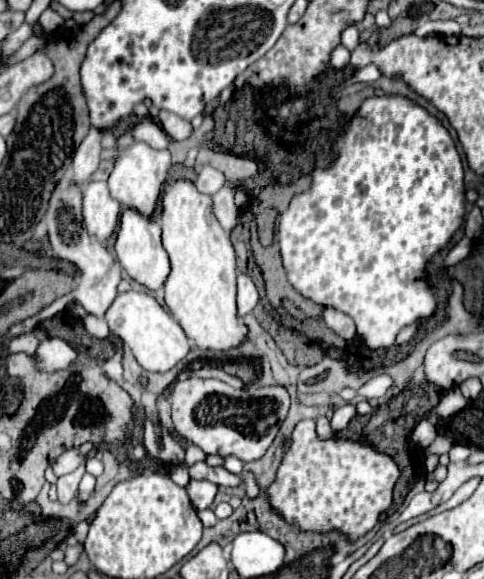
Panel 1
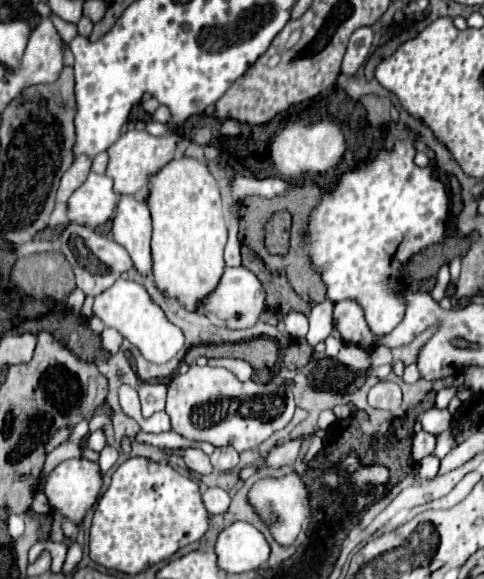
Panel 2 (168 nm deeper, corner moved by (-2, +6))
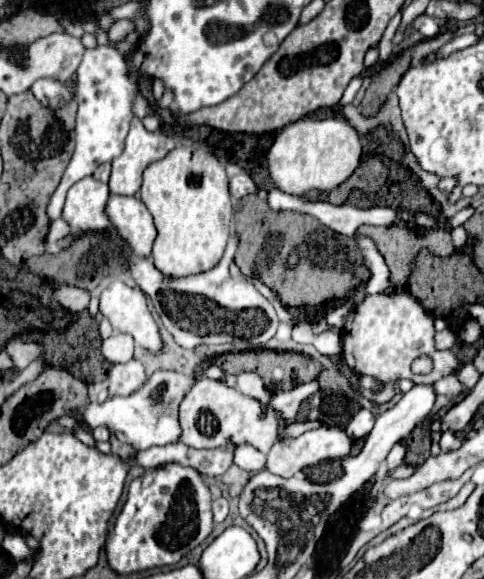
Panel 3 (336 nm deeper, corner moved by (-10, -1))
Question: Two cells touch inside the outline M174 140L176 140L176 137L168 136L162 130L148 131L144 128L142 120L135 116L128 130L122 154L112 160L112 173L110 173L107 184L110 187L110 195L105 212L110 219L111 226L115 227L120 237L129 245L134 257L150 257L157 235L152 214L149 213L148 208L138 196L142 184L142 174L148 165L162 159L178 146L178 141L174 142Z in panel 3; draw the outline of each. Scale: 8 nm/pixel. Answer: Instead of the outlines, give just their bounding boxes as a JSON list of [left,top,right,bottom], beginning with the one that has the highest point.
[[108,116,178,196],[105,192,156,257]]

